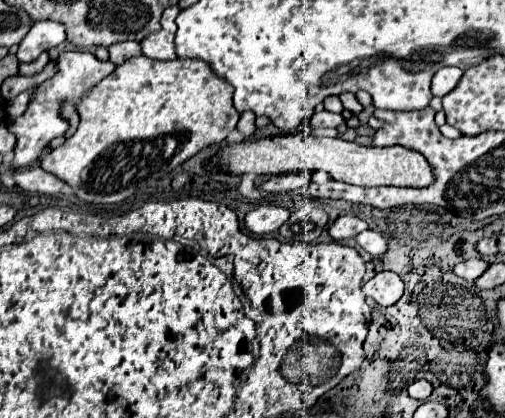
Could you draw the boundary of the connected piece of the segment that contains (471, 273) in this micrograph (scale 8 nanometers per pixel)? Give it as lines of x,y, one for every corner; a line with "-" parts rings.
469,258
469,260
461,262
461,264
457,264
453,268
453,272
457,276
469,280
469,282
475,282
487,268
489,268
489,262
487,260
483,260
483,258

